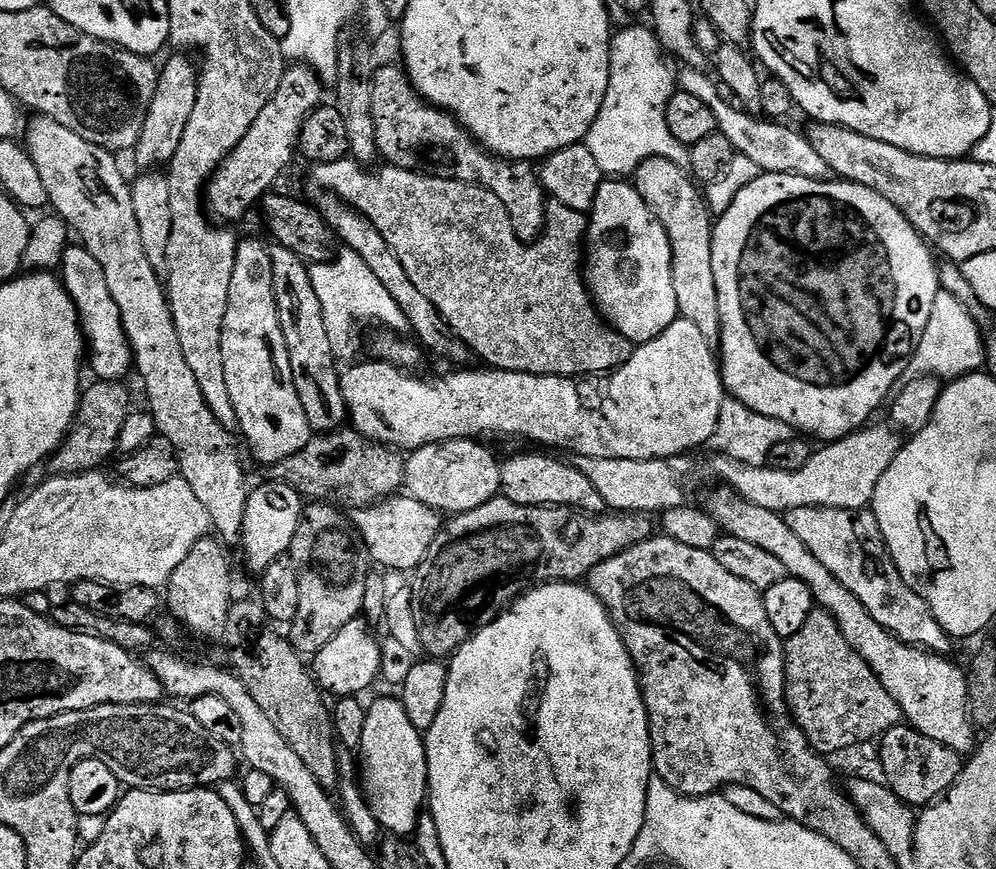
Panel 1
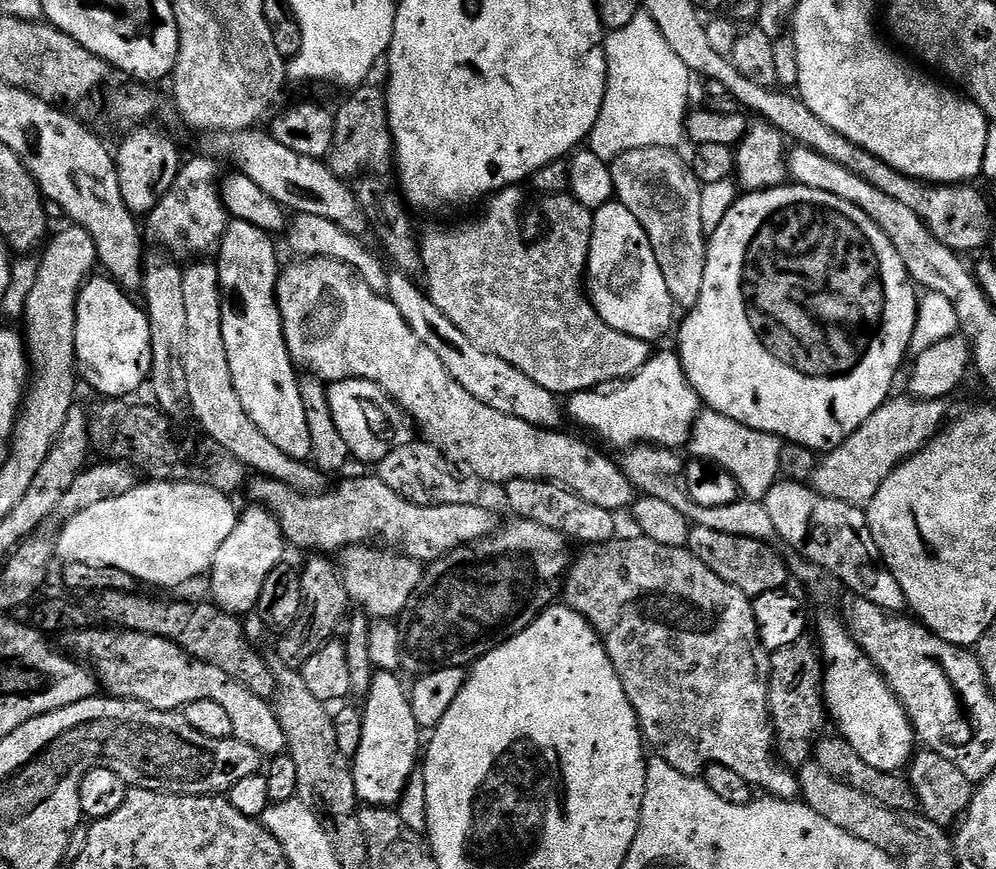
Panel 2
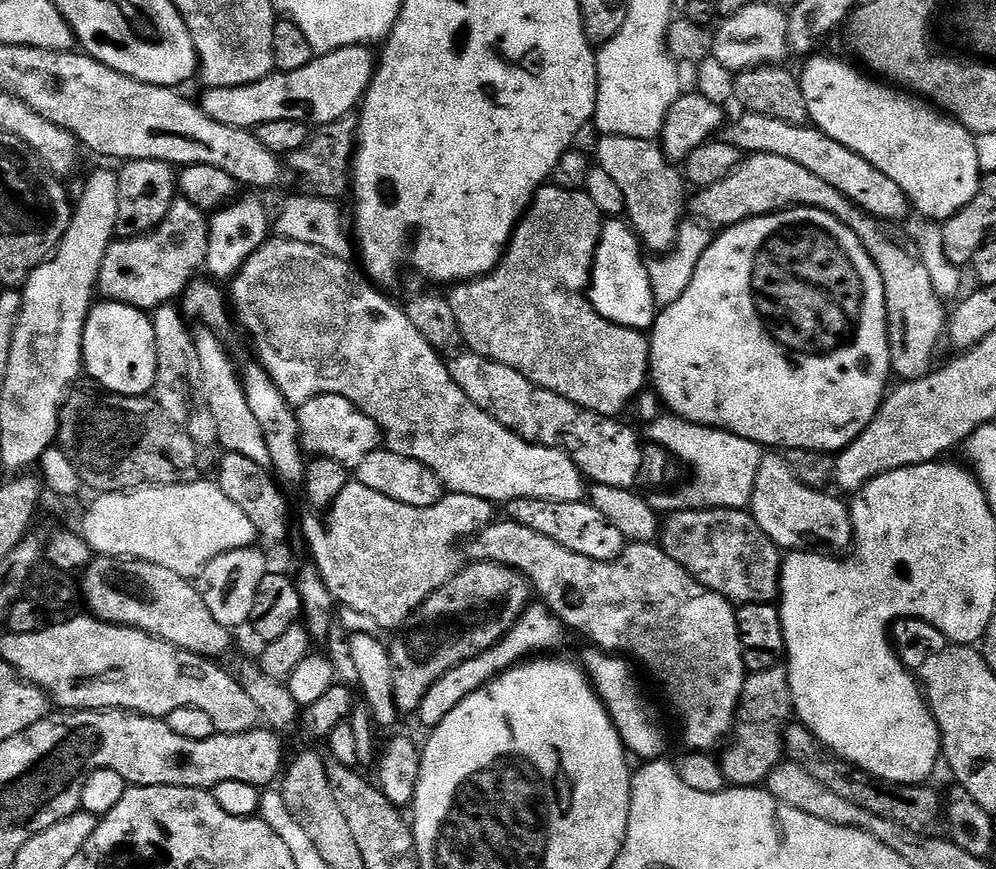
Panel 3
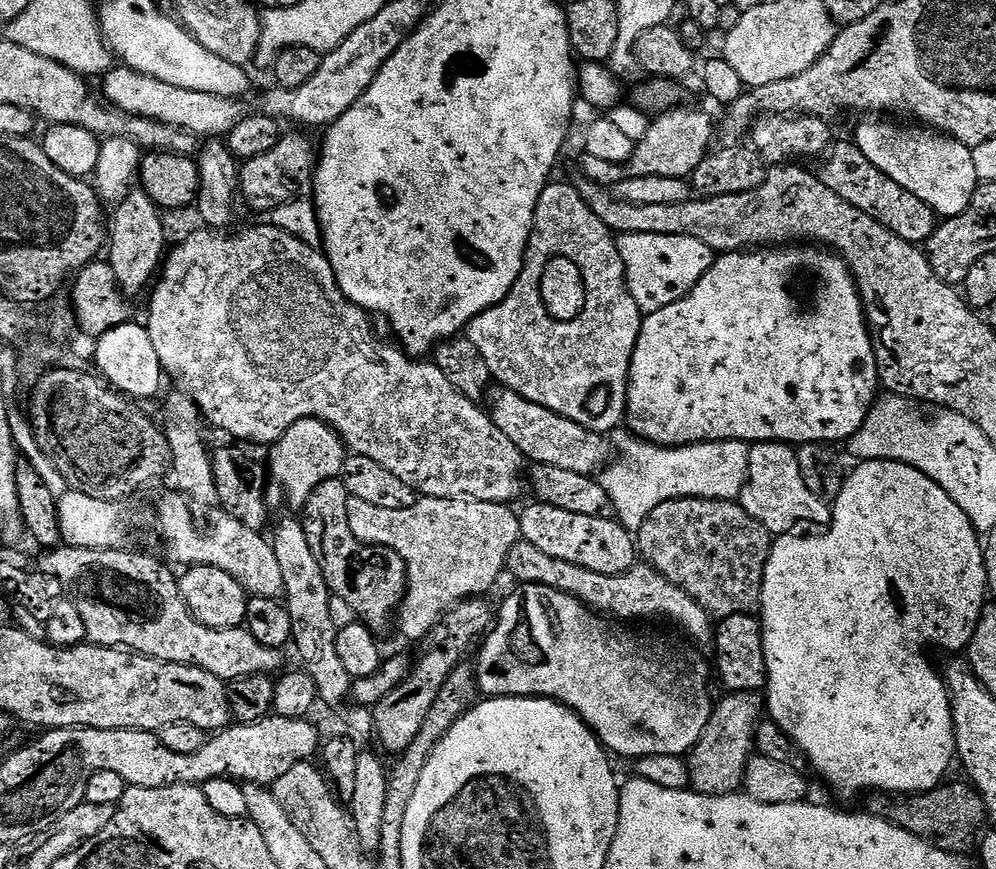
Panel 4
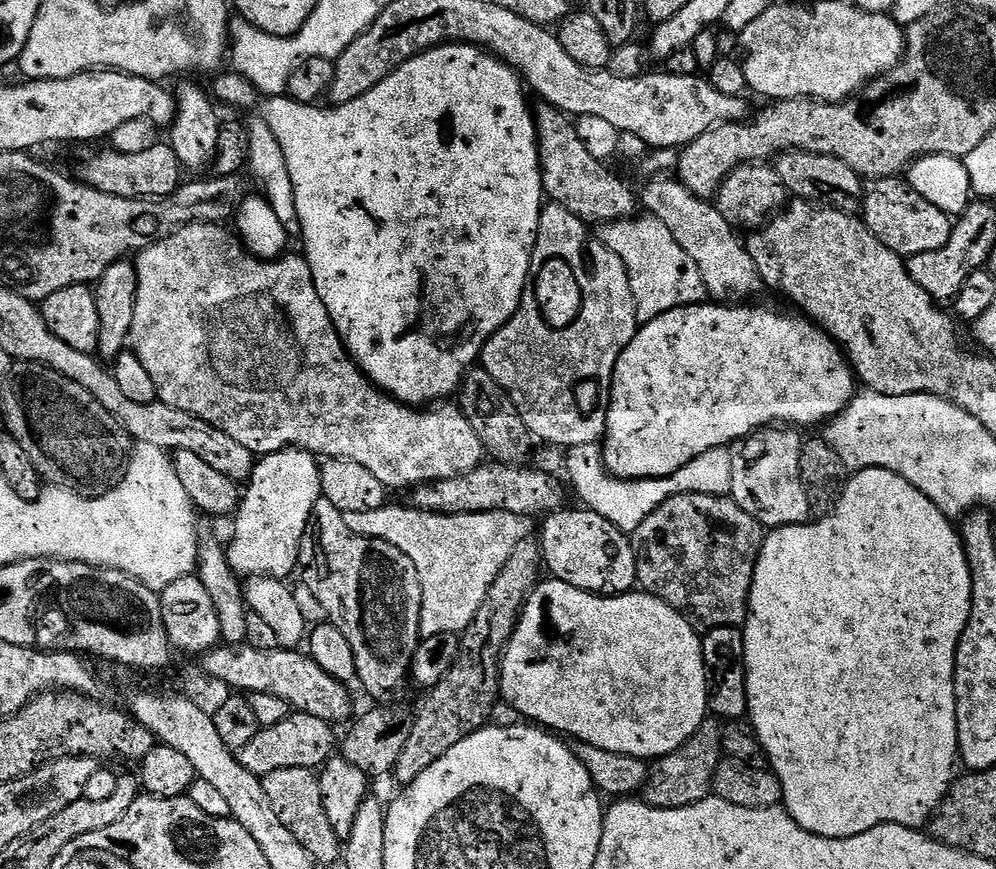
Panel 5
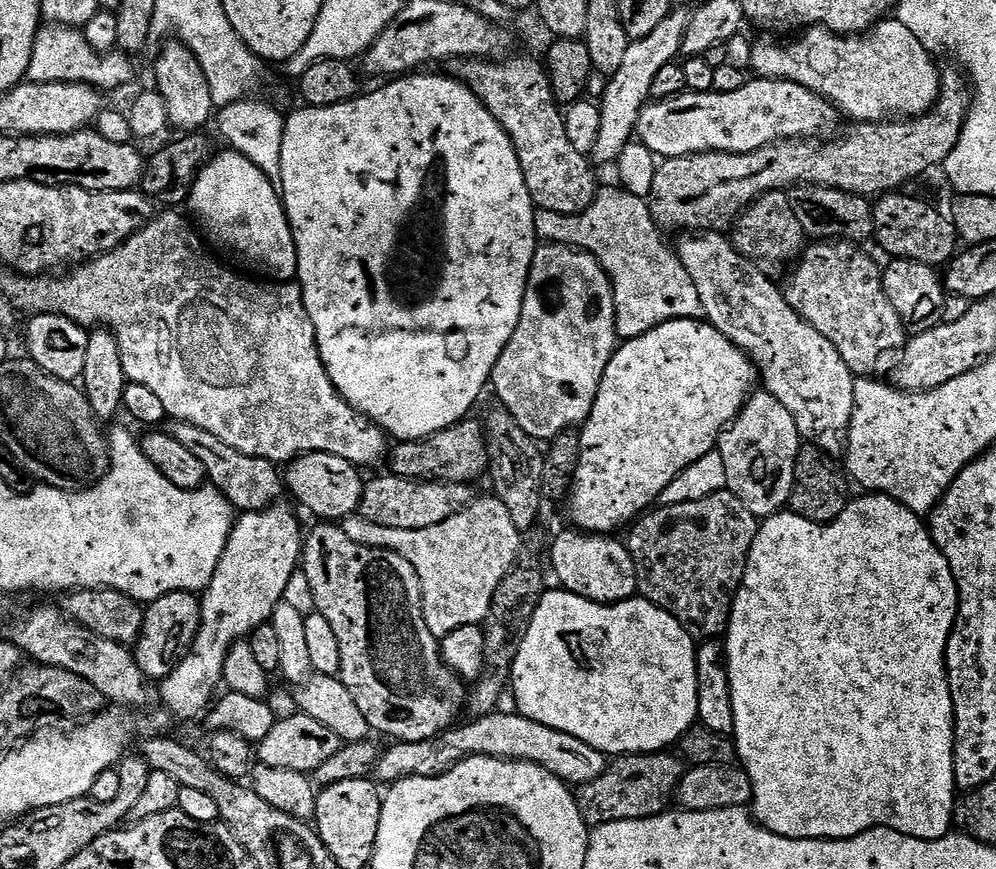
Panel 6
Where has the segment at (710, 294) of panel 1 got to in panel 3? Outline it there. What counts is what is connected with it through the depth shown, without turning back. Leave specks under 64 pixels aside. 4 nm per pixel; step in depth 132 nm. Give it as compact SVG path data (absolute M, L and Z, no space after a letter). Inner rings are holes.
M600 136L597 139L596 144L596 156L594 152L594 160L599 168L606 170L606 174L610 174L610 178L614 178L614 182L618 182L618 190L622 190L624 195L624 211L626 213L627 219L630 221L632 228L634 229L637 236L639 236L640 242L643 247L647 249L649 253L652 254L667 254L677 247L678 241L680 239L680 229L682 227L682 221L686 216L686 196L684 200L684 188L686 189L686 181L682 175L681 169L677 167L673 161L669 160L668 155L664 152L663 147L656 140L643 140L642 138L626 138L625 136Z

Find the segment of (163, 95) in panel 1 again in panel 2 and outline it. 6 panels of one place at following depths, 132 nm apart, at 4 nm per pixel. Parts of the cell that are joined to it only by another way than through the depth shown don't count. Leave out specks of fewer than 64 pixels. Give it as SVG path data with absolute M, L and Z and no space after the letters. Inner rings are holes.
M141 126L131 129L128 136L120 144L120 149L115 149L116 173L118 186L122 186L122 202L137 217L147 217L149 212L162 202L162 198L174 186L174 178L178 178L182 155L176 149L176 144L164 132L159 132L153 126Z

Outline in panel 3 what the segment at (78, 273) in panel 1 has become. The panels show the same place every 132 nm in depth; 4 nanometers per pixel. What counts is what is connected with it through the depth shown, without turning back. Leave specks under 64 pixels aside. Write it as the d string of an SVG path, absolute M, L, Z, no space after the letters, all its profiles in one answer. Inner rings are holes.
M113 300L93 303L84 327L82 354L86 376L111 395L147 396L156 387L154 326L143 308Z

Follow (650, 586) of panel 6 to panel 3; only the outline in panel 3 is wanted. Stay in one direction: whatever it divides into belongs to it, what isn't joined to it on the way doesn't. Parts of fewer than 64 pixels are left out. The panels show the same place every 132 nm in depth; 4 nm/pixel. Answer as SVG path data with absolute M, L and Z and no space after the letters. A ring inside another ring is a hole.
M685 508L682 512L673 512L663 521L658 543L666 554L670 554L670 558L674 558L674 562L678 562L678 566L682 566L695 580L702 582L702 586L706 586L710 590L722 594L722 598L732 601L737 606L743 606L745 604L770 604L780 595L782 550L769 538L766 530L762 530L762 526L758 526L758 522L753 518L751 511L738 508Z

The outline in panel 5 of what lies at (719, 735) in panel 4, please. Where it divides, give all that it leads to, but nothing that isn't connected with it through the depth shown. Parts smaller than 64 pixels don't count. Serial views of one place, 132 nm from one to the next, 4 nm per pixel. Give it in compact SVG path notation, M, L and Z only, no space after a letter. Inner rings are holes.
M705 718L700 729L678 750L659 757L651 765L648 781L642 789L644 803L655 808L694 806L713 795L716 771L724 750L724 728L716 718Z

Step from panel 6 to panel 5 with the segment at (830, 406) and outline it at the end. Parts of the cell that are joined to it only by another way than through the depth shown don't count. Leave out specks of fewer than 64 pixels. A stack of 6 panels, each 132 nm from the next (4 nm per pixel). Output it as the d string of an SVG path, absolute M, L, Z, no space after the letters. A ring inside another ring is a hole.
M652 178L647 183L638 192L643 211L666 222L670 234L674 234L686 254L694 258L694 266L698 266L702 282L706 282L708 287L708 296L713 301L748 298L744 296L752 296L762 288L758 266L754 266L754 258L750 258L745 241L736 237L737 229L719 212L715 203L709 202L705 197L695 196L676 178Z

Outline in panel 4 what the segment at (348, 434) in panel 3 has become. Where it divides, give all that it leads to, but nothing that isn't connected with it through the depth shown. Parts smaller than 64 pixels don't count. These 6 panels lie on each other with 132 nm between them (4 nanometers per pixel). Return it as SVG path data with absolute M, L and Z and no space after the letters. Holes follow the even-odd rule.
M321 420L294 422L294 426L290 426L290 430L286 430L283 438L271 445L270 452L272 452L272 468L270 464L271 483L273 480L280 487L285 502L292 507L289 508L292 510L303 509L305 502L310 498L310 494L314 494L314 490L318 490L318 486L322 486L322 482L337 479L344 471L346 459L344 442L329 424Z

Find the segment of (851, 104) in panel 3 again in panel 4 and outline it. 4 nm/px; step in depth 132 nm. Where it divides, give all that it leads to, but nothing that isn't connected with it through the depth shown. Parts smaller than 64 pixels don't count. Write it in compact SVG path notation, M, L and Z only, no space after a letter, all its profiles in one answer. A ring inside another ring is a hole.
M888 118L861 120L864 121L857 126L854 135L856 147L866 154L866 158L870 158L870 162L874 162L874 166L878 166L878 170L882 170L882 174L894 178L902 190L910 190L910 194L922 198L922 202L933 208L940 218L957 216L970 206L970 198L978 187L972 149L954 137L927 126L903 128L900 125L903 123Z

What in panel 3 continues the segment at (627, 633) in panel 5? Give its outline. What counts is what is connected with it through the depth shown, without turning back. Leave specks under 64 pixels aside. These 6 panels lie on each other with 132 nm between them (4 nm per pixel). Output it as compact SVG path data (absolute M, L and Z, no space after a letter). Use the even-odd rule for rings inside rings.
M540 602L529 603L523 614L516 619L516 625L493 648L454 666L454 670L442 674L442 678L438 678L438 682L434 682L434 686L430 686L426 698L422 698L418 719L425 724L425 729L436 728L442 722L442 718L446 718L446 714L450 714L450 710L454 710L454 706L458 702L462 702L479 688L486 687L503 672L515 668L517 664L527 661L537 654L555 653L552 651L563 642L564 635L566 635L564 625L549 608L544 607ZM599 650L588 651L592 652L585 654L582 667L588 673L592 687L596 689L596 693L600 695L600 699L612 715L612 721L620 732L624 747L633 757L641 756L639 759L644 762L661 759L667 753L664 751L668 748L668 736L664 733L651 702L644 697L644 688L636 677L637 669L627 659L615 654Z

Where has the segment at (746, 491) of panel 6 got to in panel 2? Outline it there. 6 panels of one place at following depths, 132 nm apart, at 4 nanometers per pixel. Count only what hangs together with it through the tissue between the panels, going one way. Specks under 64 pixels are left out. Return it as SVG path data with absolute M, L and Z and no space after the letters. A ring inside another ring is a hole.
M783 478L777 480L762 502L774 522L777 537L781 541L784 539L795 555L824 568L843 587L845 584L849 593L868 599L882 611L893 614L905 611L902 586L898 586L894 574L890 574L890 570L884 565L864 508L820 496L807 483Z

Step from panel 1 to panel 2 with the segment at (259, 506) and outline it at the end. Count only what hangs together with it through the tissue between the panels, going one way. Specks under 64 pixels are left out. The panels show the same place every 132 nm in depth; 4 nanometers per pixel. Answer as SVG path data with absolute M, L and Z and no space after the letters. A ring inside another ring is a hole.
M248 506L245 512L243 509L230 538L218 546L218 554L210 565L211 599L216 607L237 618L251 613L260 600L262 586L266 586L266 578L270 578L272 571L285 559L284 548L286 541L280 524L268 509L259 506Z

